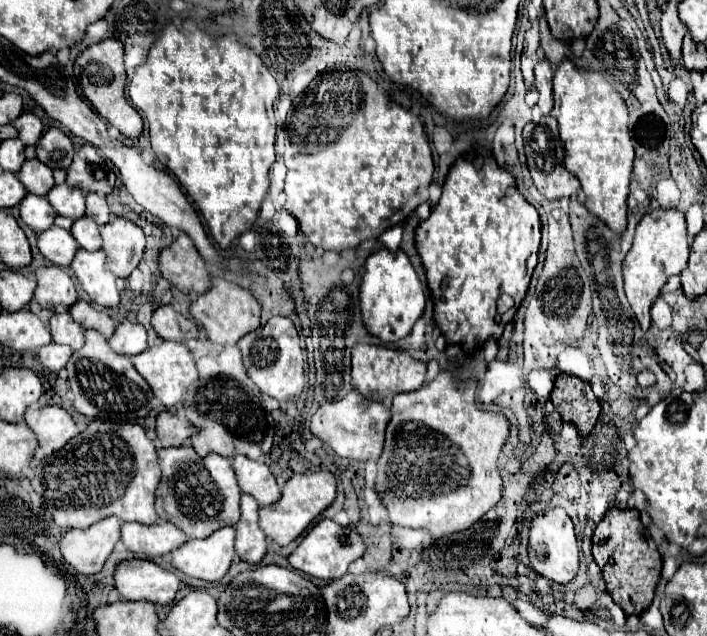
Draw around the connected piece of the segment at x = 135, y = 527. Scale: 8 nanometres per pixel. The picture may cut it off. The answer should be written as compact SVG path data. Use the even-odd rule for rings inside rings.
M157 521L149 527L141 523L123 523L121 541L133 553L155 557L155 555L167 555L175 547L181 547L181 543L187 541L187 535L183 535L179 527L167 521Z

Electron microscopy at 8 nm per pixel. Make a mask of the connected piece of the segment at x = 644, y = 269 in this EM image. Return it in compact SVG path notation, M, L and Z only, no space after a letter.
M653 209L649 215L645 215L639 221L633 247L625 257L622 270L627 300L633 307L633 313L643 331L647 331L651 325L650 308L667 279L672 275L679 275L687 267L687 259L689 259L687 243L689 243L689 235L685 229L685 215L681 211Z

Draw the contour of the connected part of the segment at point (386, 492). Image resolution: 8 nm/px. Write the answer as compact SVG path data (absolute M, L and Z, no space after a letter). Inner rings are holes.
M441 371L425 389L395 395L375 479L389 523L425 529L433 539L477 523L501 499L497 459L507 437L509 423L503 415L475 407L475 381L459 391L449 371Z

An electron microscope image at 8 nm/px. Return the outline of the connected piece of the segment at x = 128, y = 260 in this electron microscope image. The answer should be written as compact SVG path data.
M115 217L113 221L101 227L103 237L103 251L107 255L107 269L115 277L129 277L131 271L139 265L145 249L145 235L143 231L123 219Z

